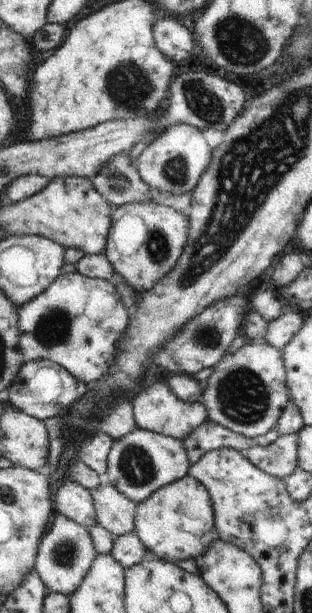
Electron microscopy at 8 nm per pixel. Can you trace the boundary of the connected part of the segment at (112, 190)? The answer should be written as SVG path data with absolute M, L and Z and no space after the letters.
M123 152L114 156L108 162L99 166L98 172L89 178L94 188L107 200L107 203L113 208L128 203L145 203L152 201L153 203L169 206L175 211L187 215L191 208L191 193L170 194L153 188L150 188L139 175L137 168L133 165L135 160L130 159L129 152Z

